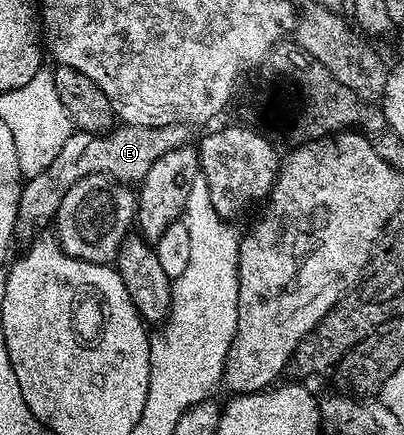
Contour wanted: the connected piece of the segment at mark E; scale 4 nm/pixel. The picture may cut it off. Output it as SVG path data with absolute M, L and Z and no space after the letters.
M122 124L101 134L71 131L68 142L64 142L64 150L56 154L52 166L23 183L18 203L17 235L30 238L39 230L45 229L42 227L57 217L60 202L64 202L64 194L68 194L68 190L72 190L72 186L76 186L76 182L80 182L85 176L109 176L128 185L141 182L148 170L152 170L152 166L160 158L164 158L164 154L168 154L168 150L185 148L191 143L190 132L192 128L188 124L169 124L155 128Z

